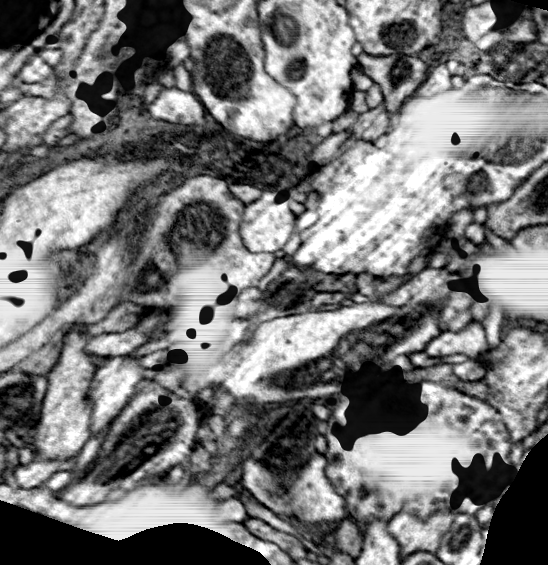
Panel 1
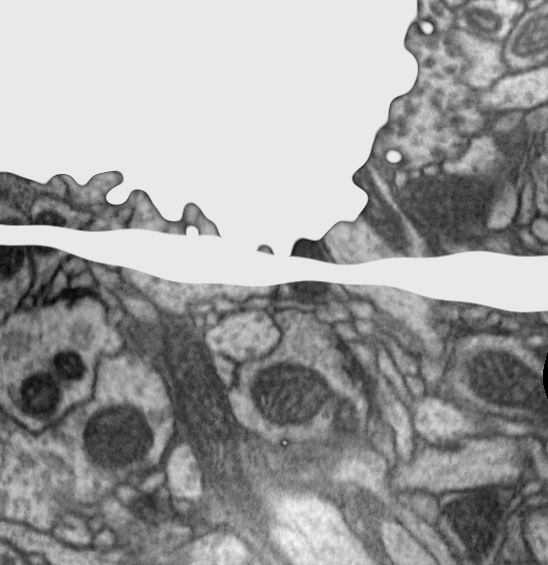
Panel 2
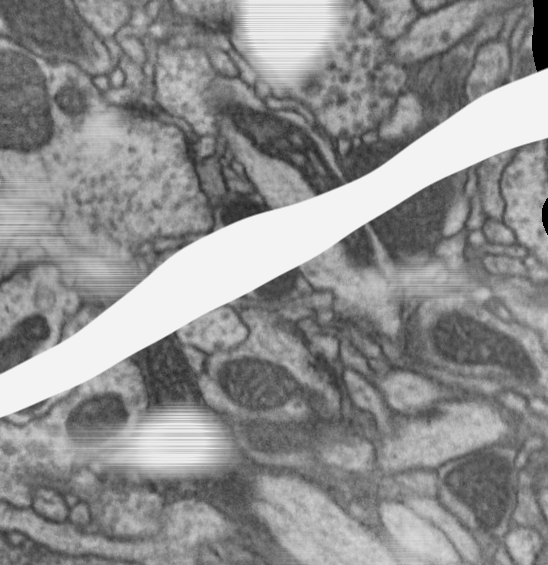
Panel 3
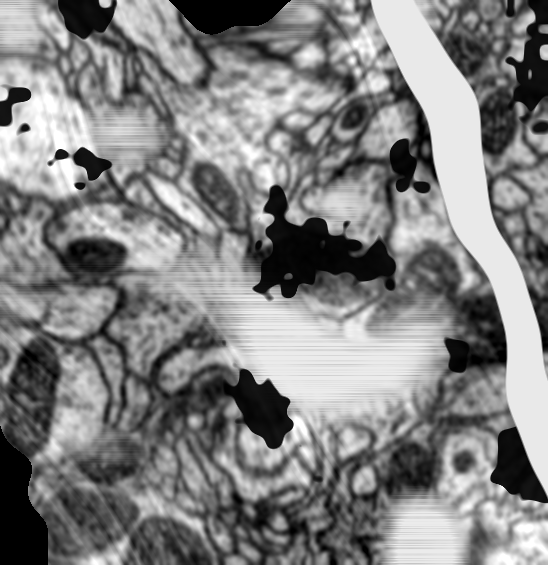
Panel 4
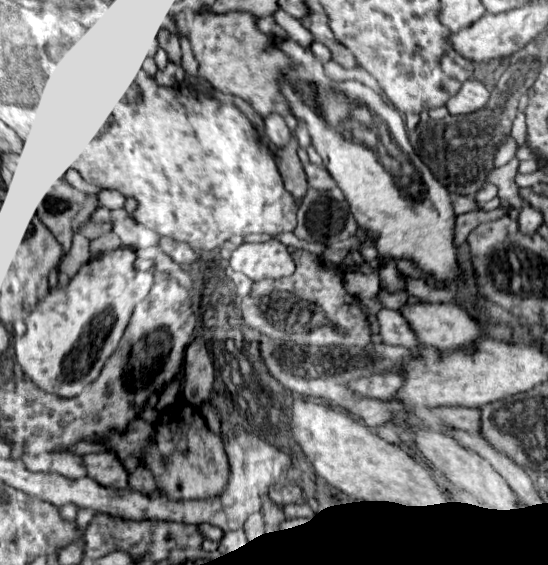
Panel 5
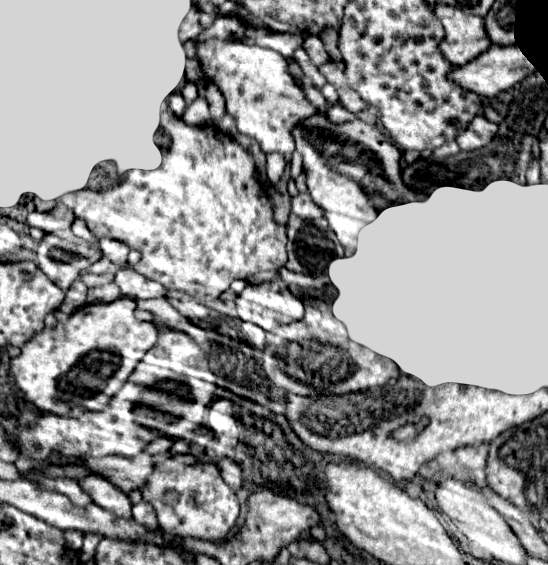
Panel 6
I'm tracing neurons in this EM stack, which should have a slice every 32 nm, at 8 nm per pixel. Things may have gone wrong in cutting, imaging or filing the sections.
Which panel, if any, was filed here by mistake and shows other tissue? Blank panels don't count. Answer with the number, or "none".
4

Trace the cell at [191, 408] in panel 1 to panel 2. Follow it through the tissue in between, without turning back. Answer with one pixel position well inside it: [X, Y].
[492, 367]

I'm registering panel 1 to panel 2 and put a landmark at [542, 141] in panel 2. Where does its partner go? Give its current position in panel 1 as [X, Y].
[319, 561]

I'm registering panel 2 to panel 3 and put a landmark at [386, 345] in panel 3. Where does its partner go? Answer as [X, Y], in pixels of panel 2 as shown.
[425, 367]

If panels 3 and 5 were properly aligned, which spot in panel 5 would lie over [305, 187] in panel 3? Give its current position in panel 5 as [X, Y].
[379, 170]

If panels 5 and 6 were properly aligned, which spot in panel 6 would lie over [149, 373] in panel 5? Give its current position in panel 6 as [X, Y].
[165, 420]

